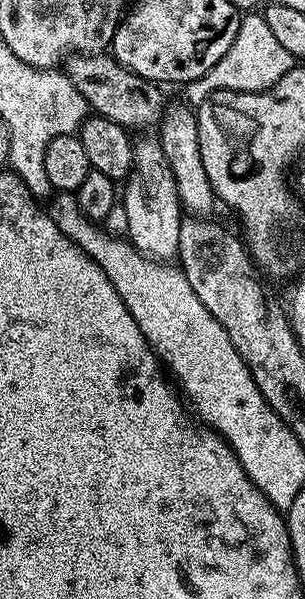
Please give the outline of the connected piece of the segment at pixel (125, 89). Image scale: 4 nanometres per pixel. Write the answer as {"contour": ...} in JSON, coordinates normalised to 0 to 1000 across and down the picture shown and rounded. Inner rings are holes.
{"contour":[[[361,88],[308,92],[236,92],[216,100],[213,124],[233,130],[239,142],[266,149],[289,180],[315,192],[341,192],[357,202],[420,215],[439,212],[495,212],[531,200],[541,184],[534,172],[538,147],[518,139],[449,129],[410,115]]]}

